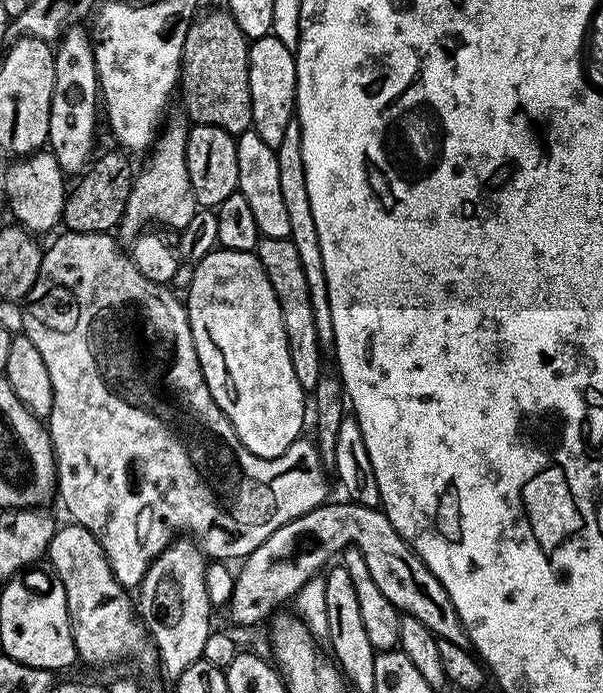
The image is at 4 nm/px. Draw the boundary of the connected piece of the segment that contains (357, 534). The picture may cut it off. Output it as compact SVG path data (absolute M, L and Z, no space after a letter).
M341 501L325 502L284 523L243 559L242 568L237 569L235 588L228 603L231 620L240 626L252 626L266 617L269 619L275 613L274 608L286 600L291 601L306 582L321 573L320 568L329 556L353 546L363 554L370 578L377 583L378 590L398 612L418 618L437 639L448 640L470 650L468 635L445 587L394 530L388 516L381 509Z

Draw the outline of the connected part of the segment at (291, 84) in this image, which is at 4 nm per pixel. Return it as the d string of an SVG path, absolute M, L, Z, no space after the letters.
M266 35L251 41L248 46L250 70L250 102L252 103L251 131L266 142L266 146L282 146L286 126L296 116L296 57L293 49L282 46L274 35Z

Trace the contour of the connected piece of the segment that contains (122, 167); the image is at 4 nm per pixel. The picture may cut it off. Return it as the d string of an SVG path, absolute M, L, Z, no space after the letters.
M101 151L89 163L83 175L77 179L81 180L73 188L71 185L64 202L62 221L63 227L67 231L78 234L102 234L119 229L120 221L124 219L126 202L130 202L134 167L132 168L131 162L127 160L129 157L123 151L115 151L104 153Z

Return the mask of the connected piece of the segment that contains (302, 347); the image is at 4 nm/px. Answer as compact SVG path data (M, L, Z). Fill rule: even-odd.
M261 236L256 243L254 255L260 260L262 270L266 270L266 278L270 278L270 286L274 286L274 294L282 310L282 326L286 330L290 366L294 366L294 374L304 387L305 393L310 394L314 386L318 386L322 371L322 345L318 342L318 330L314 330L314 306L310 306L310 286L306 286L306 273L302 270L302 261L298 259L298 249L294 247L291 238Z

